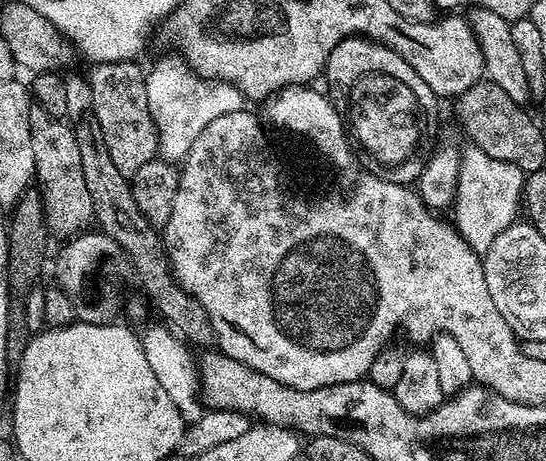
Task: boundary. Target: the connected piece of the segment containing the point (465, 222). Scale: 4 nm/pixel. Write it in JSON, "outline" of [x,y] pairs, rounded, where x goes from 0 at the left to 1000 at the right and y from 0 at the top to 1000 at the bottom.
{"outline":[[[866,317],[844,323],[839,341],[839,393],[828,445],[828,484],[863,542],[888,551],[894,534],[952,469],[956,393],[960,375],[938,351],[916,351],[916,343],[894,343],[886,325]]]}

